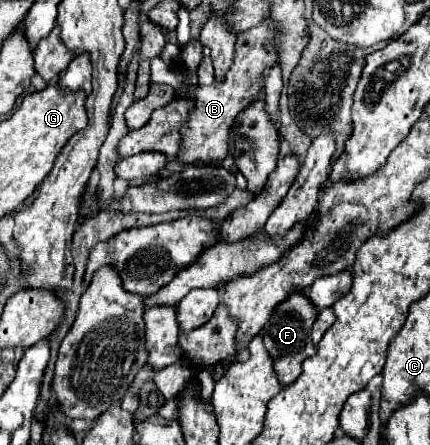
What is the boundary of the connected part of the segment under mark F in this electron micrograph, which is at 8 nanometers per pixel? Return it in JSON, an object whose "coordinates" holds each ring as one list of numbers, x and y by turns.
{"coordinates":[[292,293,286,301,282,301,282,305,278,305,274,309,266,327,260,331,260,335,264,339,264,347,274,361,274,371,282,385,294,383,302,373,302,361,316,353,316,347,310,339,310,331,316,321,316,315,318,315,318,311,314,311,308,297,304,297,302,293]]}

